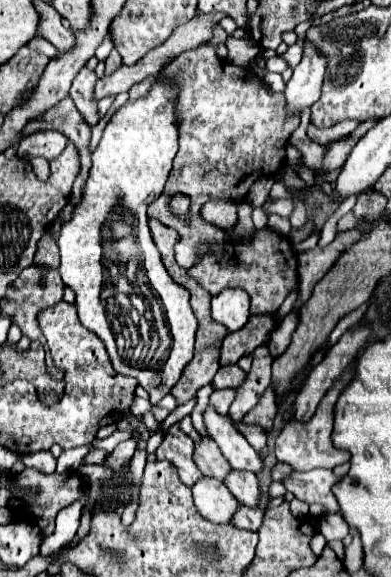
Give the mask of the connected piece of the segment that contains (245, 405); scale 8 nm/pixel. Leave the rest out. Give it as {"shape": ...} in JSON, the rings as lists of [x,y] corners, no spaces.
{"shape":[[[268,346],[256,348],[252,358],[254,358],[252,368],[246,374],[246,380],[242,382],[242,386],[236,388],[236,398],[234,398],[234,402],[230,406],[230,412],[228,412],[228,416],[234,422],[240,422],[244,418],[244,414],[250,412],[256,406],[256,402],[260,400],[260,396],[264,394],[264,390],[272,382],[272,378],[270,378],[272,356],[268,352]]]}

